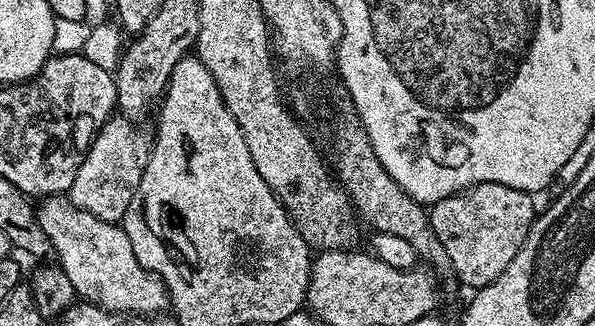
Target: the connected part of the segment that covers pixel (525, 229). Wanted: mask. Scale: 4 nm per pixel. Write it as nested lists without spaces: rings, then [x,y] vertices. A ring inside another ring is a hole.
[[[475,183],[465,191],[444,197],[429,208],[430,224],[452,261],[452,269],[463,288],[487,287],[504,269],[524,245],[534,224],[536,210],[529,194],[508,185]]]

